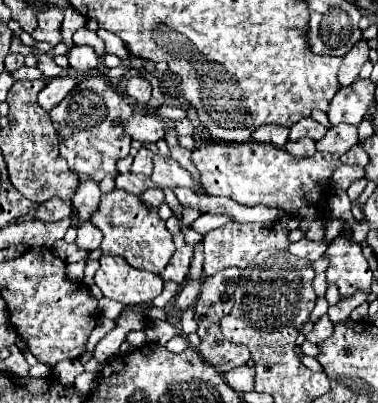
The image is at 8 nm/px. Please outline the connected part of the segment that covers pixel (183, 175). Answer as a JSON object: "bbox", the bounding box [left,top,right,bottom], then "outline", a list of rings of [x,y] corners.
{"bbox":[143,144,203,194],"outline":[[[143,144],[147,150],[153,152],[153,164],[155,164],[155,170],[153,170],[153,176],[151,180],[159,186],[165,186],[165,188],[177,188],[177,186],[187,186],[191,188],[193,192],[197,194],[203,194],[203,190],[193,182],[191,174],[187,170],[183,170],[171,156],[161,156],[157,146],[155,144]]]}

